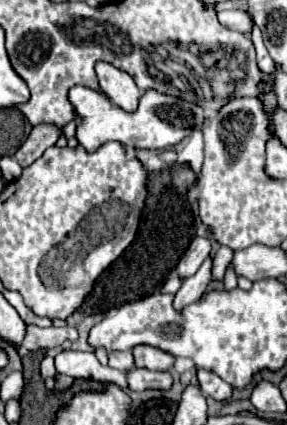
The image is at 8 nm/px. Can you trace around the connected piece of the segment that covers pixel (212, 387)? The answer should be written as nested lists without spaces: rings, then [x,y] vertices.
[[[198,370],[198,382],[204,394],[212,396],[218,402],[228,402],[232,398],[232,386],[228,382],[224,382],[220,376],[216,376],[214,372],[206,372],[206,370]]]

